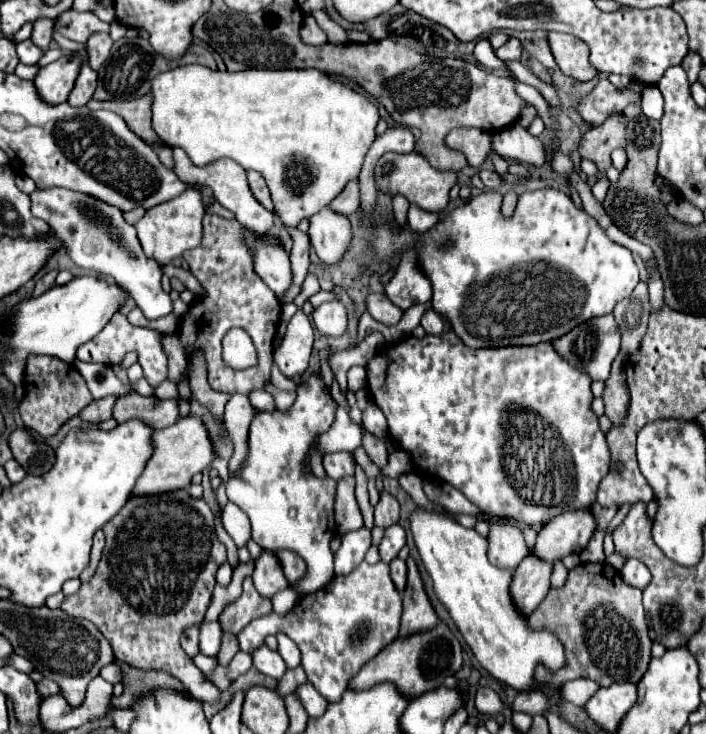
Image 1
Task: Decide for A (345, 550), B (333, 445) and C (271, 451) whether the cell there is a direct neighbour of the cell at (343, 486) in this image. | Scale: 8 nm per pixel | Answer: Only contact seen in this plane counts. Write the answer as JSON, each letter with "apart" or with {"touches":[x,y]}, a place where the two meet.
{"A":{"touches":[351,530]},"B":"apart","C":{"touches":[333,508]}}

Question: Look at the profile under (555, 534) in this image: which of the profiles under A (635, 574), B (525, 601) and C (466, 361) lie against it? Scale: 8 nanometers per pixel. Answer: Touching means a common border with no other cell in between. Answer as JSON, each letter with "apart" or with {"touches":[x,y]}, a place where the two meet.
{"A":"apart","B":{"touches":[541,558]},"C":{"touches":[566,510]}}

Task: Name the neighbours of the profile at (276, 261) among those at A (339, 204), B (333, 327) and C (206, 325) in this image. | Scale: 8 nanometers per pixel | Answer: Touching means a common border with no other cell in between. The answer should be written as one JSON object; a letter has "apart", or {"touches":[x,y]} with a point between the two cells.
{"A":"apart","B":"apart","C":{"touches":[256,273]}}

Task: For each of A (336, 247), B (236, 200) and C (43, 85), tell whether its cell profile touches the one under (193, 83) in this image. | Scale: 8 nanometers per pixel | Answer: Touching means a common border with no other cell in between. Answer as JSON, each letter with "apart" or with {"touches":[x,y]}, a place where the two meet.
{"A":{"touches":[318,211]},"B":{"touches":[211,162]},"C":"apart"}

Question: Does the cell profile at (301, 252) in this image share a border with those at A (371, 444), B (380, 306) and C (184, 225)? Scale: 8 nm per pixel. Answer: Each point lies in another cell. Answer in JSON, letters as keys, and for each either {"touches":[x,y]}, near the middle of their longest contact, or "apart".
{"A":"apart","B":"apart","C":"apart"}

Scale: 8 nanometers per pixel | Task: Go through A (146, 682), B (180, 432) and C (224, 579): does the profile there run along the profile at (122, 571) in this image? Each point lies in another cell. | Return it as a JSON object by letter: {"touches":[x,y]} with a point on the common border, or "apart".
{"A":{"touches":[154,669]},"B":{"touches":[159,492]},"C":{"touches":[216,572]}}

